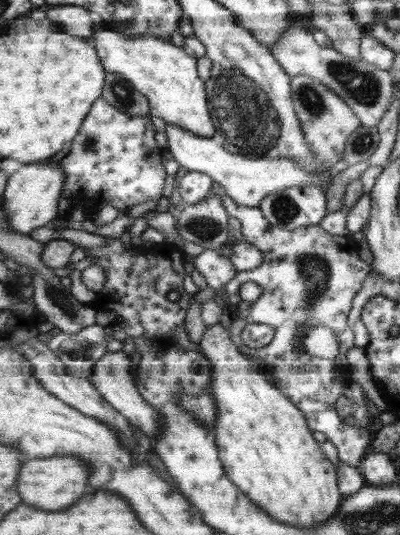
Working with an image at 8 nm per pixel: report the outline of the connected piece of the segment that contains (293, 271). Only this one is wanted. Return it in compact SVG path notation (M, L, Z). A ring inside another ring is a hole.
M213 184L211 193L221 197L221 202L229 216L241 222L241 232L245 240L256 246L263 255L263 262L253 270L245 270L235 275L223 288L227 292L226 309L233 314L230 339L241 353L257 356L267 362L271 376L277 388L305 415L307 426L315 432L323 432L326 440L332 442L338 450L338 460L349 463L355 468L362 468L362 460L371 449L372 434L367 429L349 426L341 420L336 411L337 399L351 382L351 365L346 359L346 352L354 347L354 333L347 324L347 317L352 307L352 300L361 288L372 266L359 257L359 244L349 234L334 235L323 230L321 226L311 225L295 230L271 226L257 207L246 208L227 196L225 189ZM245 282L255 282L263 292L253 303L245 302L239 296L239 288ZM248 324L264 324L275 329L274 337L267 346L250 348L240 338L240 333Z

